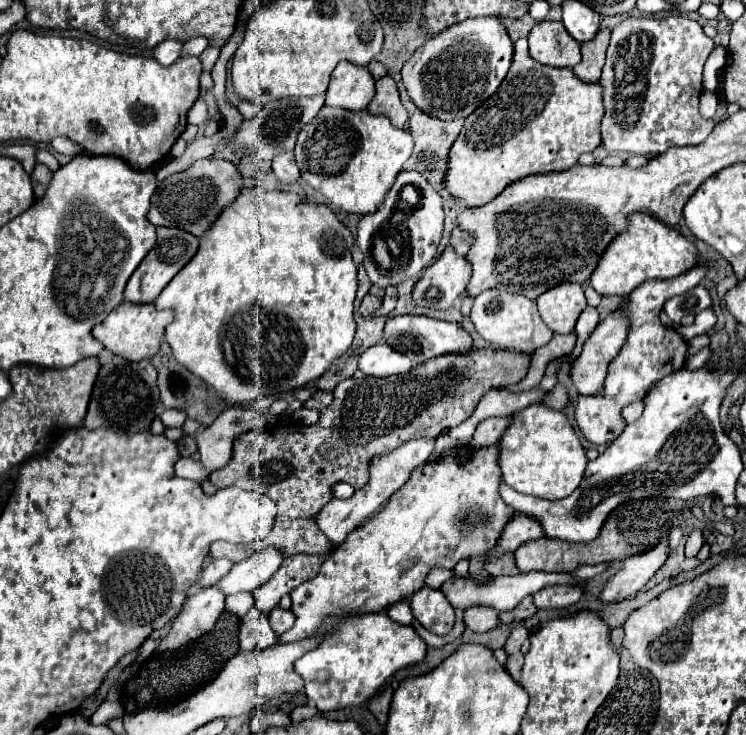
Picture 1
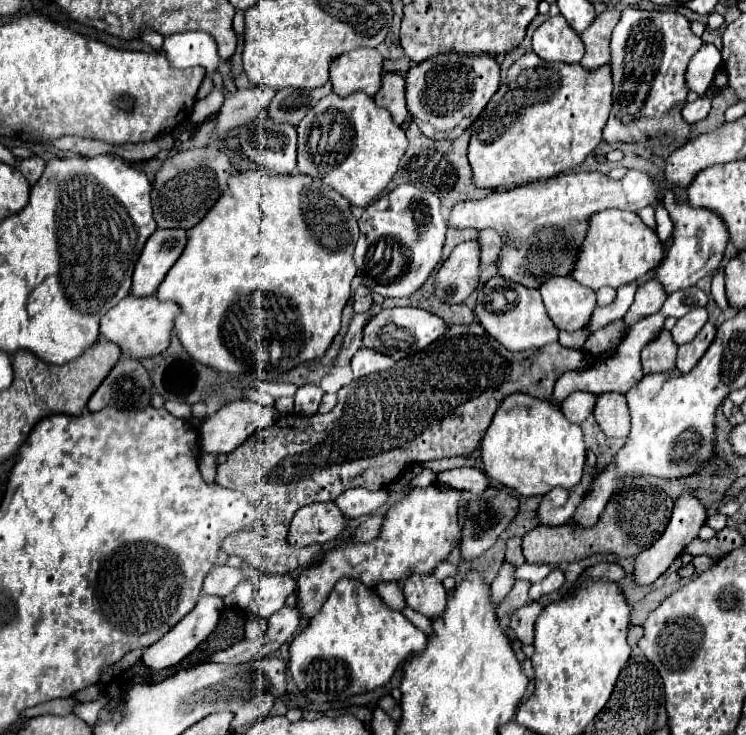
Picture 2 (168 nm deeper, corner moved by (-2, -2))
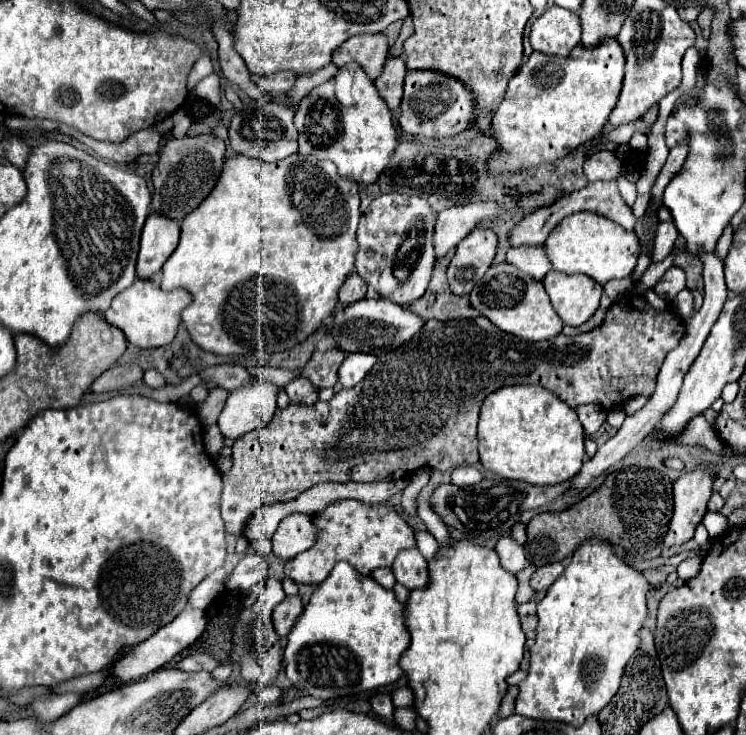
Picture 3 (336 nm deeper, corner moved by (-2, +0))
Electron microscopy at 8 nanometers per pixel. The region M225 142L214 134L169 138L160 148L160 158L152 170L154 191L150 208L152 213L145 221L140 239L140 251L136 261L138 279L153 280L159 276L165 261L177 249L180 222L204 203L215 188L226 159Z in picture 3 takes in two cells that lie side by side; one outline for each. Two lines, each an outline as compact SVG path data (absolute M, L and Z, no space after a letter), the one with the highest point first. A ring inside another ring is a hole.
M201 134L191 137L185 136L179 139L169 138L162 148L160 148L160 158L152 170L152 183L155 189L150 204L152 212L158 213L172 221L184 221L189 213L196 210L201 203L204 203L206 197L208 197L209 193L215 188L215 184L221 176L223 164L226 159L225 147L224 140L221 138L219 139L219 137L214 134Z
M152 212L145 221L136 261L138 279L153 280L159 276L165 261L177 249L181 234L180 222Z

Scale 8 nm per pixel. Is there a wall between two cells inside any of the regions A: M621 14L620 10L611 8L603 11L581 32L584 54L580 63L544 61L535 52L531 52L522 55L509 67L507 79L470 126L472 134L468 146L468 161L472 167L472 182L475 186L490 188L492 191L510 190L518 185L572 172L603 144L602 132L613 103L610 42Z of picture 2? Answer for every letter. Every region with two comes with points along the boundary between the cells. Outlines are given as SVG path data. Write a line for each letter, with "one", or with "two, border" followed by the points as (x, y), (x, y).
A: two, border (579, 63), (588, 69), (601, 66), (605, 62), (609, 63)

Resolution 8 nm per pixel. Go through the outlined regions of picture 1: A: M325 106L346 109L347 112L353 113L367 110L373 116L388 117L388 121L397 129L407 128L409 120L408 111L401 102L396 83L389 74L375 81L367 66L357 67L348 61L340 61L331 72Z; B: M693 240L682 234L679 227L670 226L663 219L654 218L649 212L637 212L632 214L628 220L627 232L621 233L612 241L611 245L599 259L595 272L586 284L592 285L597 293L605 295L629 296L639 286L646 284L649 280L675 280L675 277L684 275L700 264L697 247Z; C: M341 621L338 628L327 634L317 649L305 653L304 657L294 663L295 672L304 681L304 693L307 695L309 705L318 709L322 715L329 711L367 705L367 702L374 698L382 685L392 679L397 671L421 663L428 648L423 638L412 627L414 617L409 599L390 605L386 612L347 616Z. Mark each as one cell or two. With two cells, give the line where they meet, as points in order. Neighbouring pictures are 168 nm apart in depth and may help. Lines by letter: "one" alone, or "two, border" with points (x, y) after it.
A: two, border (376, 81), (375, 94), (367, 105), (367, 109)
B: one
C: two, border (386, 612), (393, 620), (411, 626)

